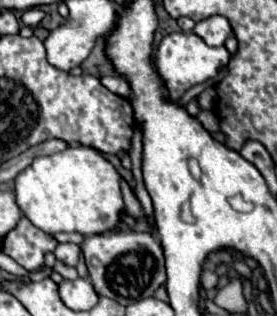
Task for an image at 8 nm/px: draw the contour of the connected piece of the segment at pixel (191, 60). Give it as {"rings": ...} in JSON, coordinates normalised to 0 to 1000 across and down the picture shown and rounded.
{"rings":[[[621,101],[578,127],[563,184],[556,184],[556,209],[563,209],[563,234],[578,241],[585,272],[599,278],[606,323],[628,323],[679,278],[773,253],[801,228],[801,215],[823,203],[823,190],[830,190],[830,171],[809,146],[765,152],[700,101]]]}

